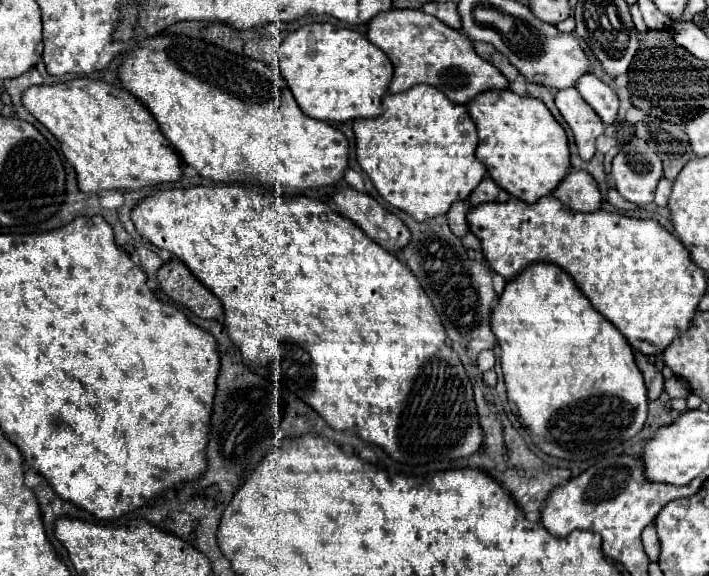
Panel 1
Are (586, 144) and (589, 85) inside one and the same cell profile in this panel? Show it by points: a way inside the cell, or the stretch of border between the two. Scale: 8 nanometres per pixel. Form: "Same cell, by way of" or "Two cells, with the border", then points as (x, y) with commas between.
Two cells, with the border (576, 87), (580, 91), (582, 98), (592, 106), (596, 114), (600, 116), (602, 122), (606, 125)

